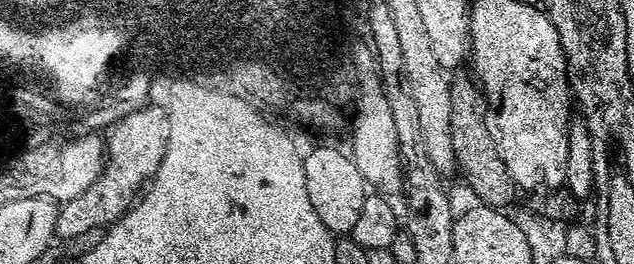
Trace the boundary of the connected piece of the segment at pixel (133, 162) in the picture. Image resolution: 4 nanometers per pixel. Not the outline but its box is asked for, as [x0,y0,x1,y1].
[56,105,170,241]

